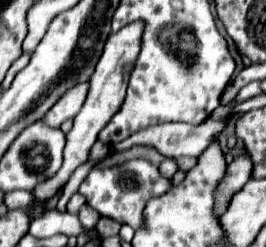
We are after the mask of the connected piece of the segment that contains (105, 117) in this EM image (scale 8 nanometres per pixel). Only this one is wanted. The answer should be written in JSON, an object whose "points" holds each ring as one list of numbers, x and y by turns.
{"points":[[132,22,132,24,124,26,120,32,108,36,104,52,102,52,102,56,100,56,100,60,96,64,96,70,94,70,92,78,90,78,88,98,86,98,82,110,76,114,72,130,66,134,66,148,64,148,62,168,52,178,44,180,40,186,36,186,32,190,38,204,44,204,44,202,52,200,60,192,60,188,68,182,72,172,80,164,84,164,88,160,90,148,98,140,98,132,112,120,112,116,116,114,116,110,124,102,124,90,128,86,128,74,132,72,132,64,136,62,136,54,140,54,140,34,142,34,142,30,144,30,142,22]]}

